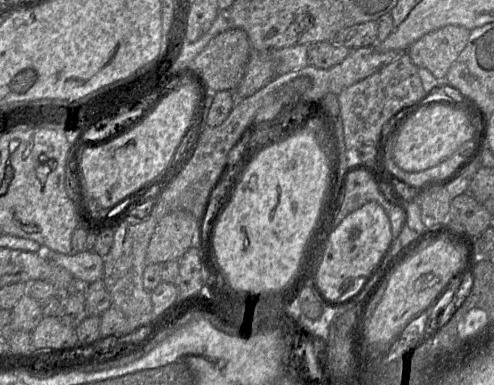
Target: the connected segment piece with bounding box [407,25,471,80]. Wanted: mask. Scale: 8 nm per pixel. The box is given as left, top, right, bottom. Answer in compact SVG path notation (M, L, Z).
M447 25L422 36L407 52L418 68L425 68L437 80L443 80L466 47L470 32L462 26Z

